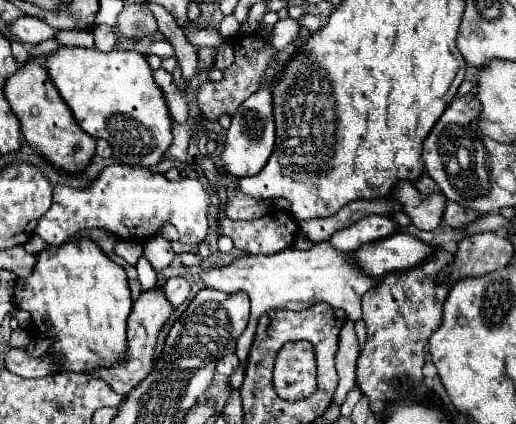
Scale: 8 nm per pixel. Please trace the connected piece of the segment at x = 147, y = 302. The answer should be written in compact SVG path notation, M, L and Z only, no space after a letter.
M156 286L150 292L140 294L140 298L134 302L130 318L128 318L128 354L126 354L126 362L114 366L114 368L106 368L102 370L94 370L92 374L106 380L114 392L118 394L128 394L130 390L134 390L134 386L138 386L150 372L154 366L154 348L156 348L156 338L160 334L160 328L164 326L164 322L172 316L174 306L168 302L166 294L162 292L162 286Z

